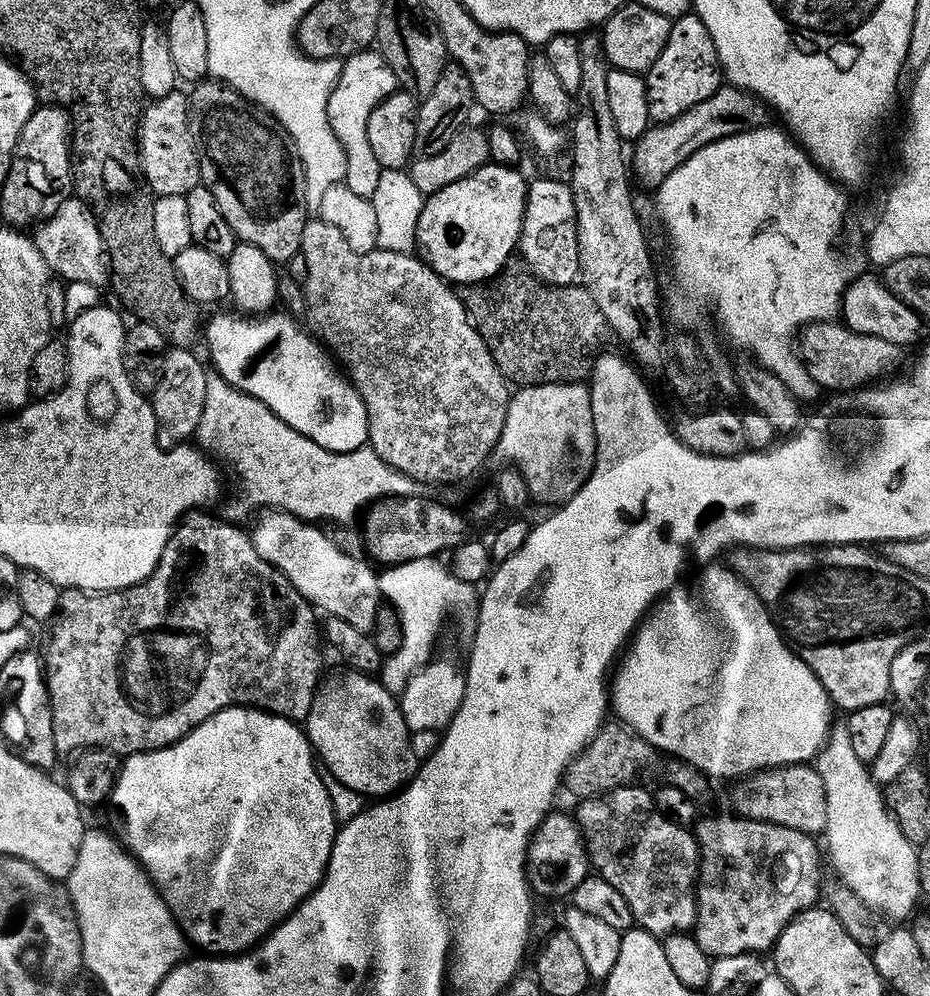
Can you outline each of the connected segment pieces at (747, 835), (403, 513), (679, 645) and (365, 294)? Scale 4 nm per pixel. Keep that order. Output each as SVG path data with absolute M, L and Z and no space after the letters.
M712 816L709 820L701 819L694 828L700 845L694 935L698 946L702 946L710 958L743 952L767 953L780 931L822 896L820 864L810 849L788 848L784 852L788 860L759 860L756 857L757 821L735 819L719 820Z
M408 496L405 500L392 499L377 499L363 513L364 544L368 547L367 555L377 565L391 566L418 558L432 558L437 555L435 552L447 553L459 547L469 535L470 524L463 511L455 512L436 500L423 500L420 496Z
M712 562L705 567L708 569L700 576L700 589L693 596L683 586L677 586L641 620L639 628L630 637L626 651L619 657L618 667L610 680L611 711L628 727L633 728L647 744L651 744L653 749L660 751L661 748L662 751L669 752L669 757L683 760L685 764L693 764L697 772L708 778L713 776L716 780L732 782L737 778L747 778L754 772L762 772L765 768L815 761L821 748L828 743L829 731L834 724L834 708L826 690L820 685L816 675L808 669L806 662L786 643L776 621L772 619L763 602L752 593L751 588L731 567L719 568L718 565L719 563Z
M312 218L305 223L304 233L300 235L300 252L308 273L302 276L302 287L306 293L306 308L320 323L324 336L336 347L335 355L348 363L347 375L359 392L368 411L368 444L384 459L385 464L396 469L401 477L409 476L412 480L425 480L428 484L456 484L467 476L472 476L480 468L480 463L488 456L488 451L496 444L500 431L505 431L510 388L505 378L492 360L489 345L480 335L477 325L470 319L470 313L464 306L463 299L451 292L453 289L419 255L407 252L391 252L390 249L377 247L371 252L356 252L342 238L338 226L330 226L324 220Z

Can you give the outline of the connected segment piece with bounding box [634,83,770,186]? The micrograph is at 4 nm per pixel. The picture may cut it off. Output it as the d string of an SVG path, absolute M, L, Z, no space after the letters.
M725 83L716 88L714 94L710 94L710 98L702 98L702 102L686 109L685 112L678 114L674 119L649 127L648 131L640 137L635 145L635 148L637 147L636 172L634 168L635 179L637 176L644 184L658 186L667 176L672 175L673 170L680 167L683 161L689 159L697 150L703 149L705 144L723 142L727 136L747 134L752 128L763 129L763 124L767 122L768 115L770 115L770 109L763 100L753 96L751 92L747 92L744 88L735 88L733 84Z

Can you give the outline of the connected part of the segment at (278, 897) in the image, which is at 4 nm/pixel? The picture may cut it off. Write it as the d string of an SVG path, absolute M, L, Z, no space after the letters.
M243 706L224 708L193 728L190 734L186 734L176 744L155 748L153 752L132 752L123 757L110 797L111 803L116 803L120 820L124 823L123 843L151 876L153 884L160 891L160 897L168 903L172 917L184 931L185 937L191 943L193 940L198 947L205 948L208 951L205 953L239 954L255 948L273 928L291 916L323 880L336 841L338 821L330 802L328 784L320 777L319 771L317 757L308 742L305 729L299 723Z

